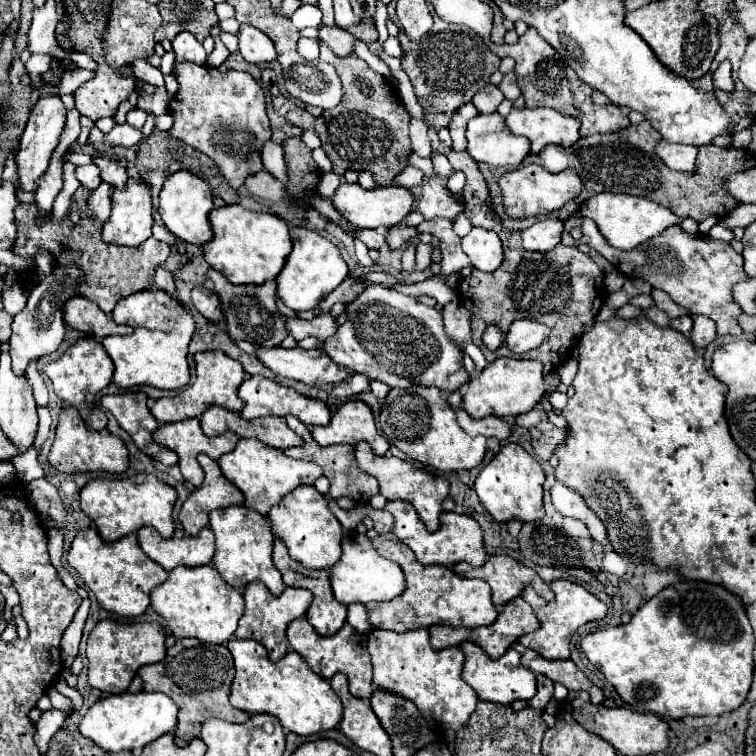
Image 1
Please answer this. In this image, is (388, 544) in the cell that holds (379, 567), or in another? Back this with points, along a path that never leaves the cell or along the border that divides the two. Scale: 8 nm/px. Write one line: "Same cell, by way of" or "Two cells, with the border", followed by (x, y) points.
Two cells, with the border (366, 605), (369, 602), (393, 600), (393, 598), (401, 596), (406, 590), (405, 573), (402, 571), (401, 566), (381, 556), (375, 550), (372, 540)

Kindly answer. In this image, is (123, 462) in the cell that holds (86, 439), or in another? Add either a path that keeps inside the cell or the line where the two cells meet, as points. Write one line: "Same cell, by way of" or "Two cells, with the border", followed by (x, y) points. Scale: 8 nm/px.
Same cell, by way of (114, 464)

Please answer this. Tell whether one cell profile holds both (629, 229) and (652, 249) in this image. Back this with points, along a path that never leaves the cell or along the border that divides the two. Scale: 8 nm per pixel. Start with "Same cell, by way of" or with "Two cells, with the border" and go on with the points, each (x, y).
Two cells, with the border (609, 244), (619, 250), (633, 250), (639, 244), (659, 236), (659, 234), (668, 230), (671, 226), (678, 225)

